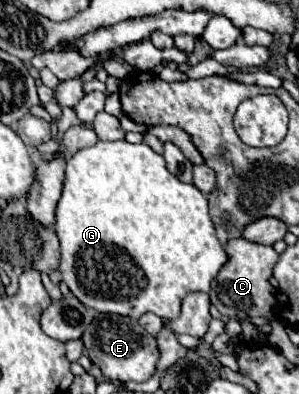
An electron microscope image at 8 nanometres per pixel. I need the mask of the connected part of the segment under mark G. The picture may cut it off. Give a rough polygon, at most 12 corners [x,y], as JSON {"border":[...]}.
{"border":[[147,144],[65,166],[55,232],[99,312],[177,318],[227,262]]}

